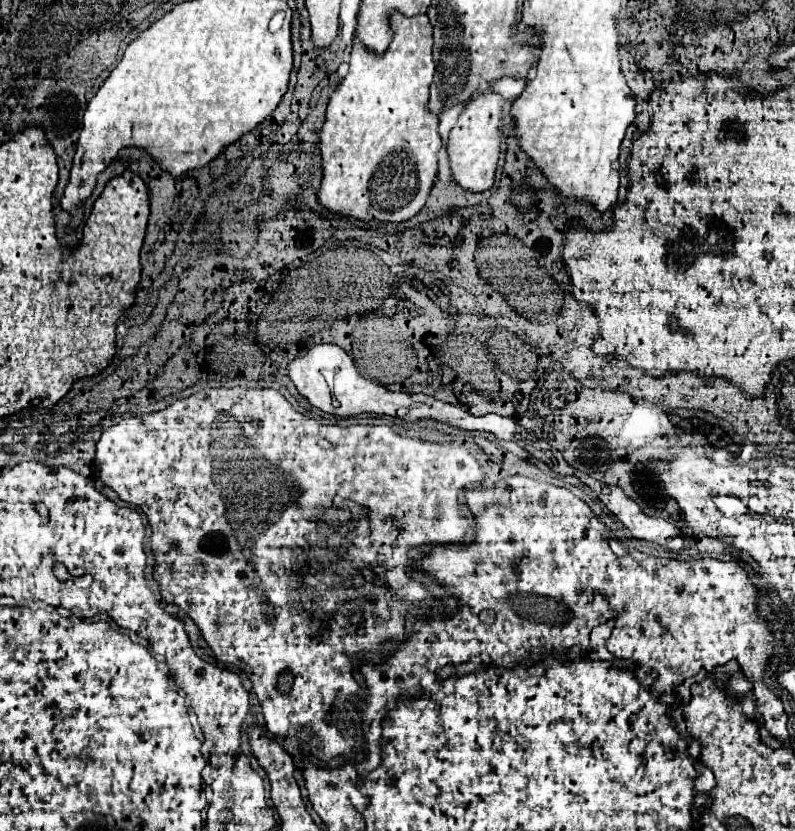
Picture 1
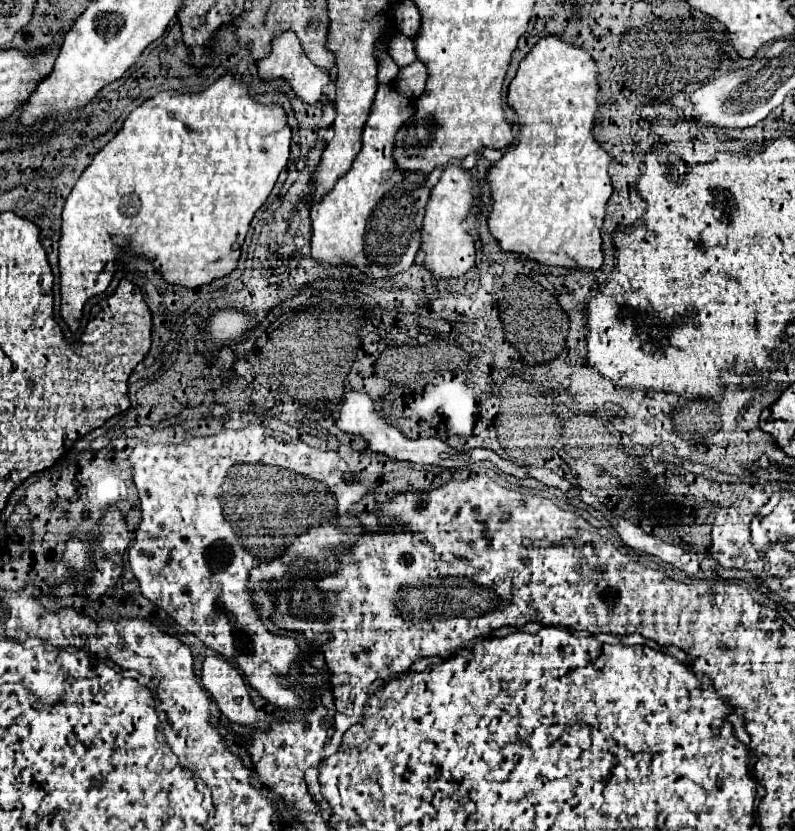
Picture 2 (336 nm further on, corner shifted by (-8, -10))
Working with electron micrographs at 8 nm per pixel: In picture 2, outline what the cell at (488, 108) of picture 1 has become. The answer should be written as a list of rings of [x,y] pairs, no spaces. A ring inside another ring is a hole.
[[[454,159],[444,167],[440,181],[434,185],[430,193],[430,201],[426,205],[426,217],[422,223],[422,249],[424,249],[424,265],[434,277],[460,277],[472,265],[476,257],[474,239],[464,229],[464,219],[474,207],[472,193],[472,171],[460,165],[460,159]]]

